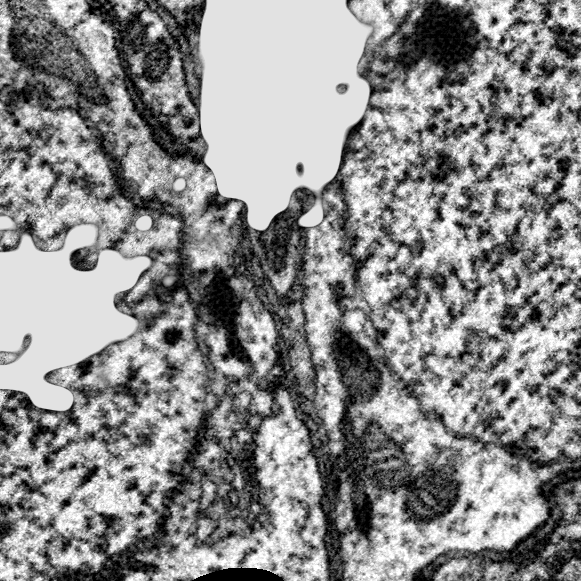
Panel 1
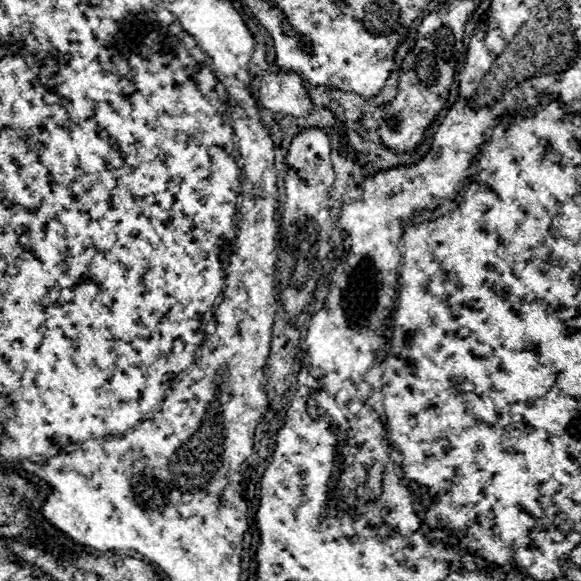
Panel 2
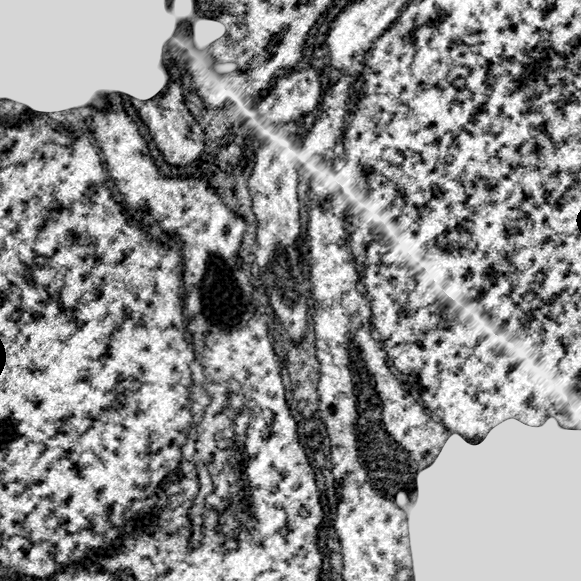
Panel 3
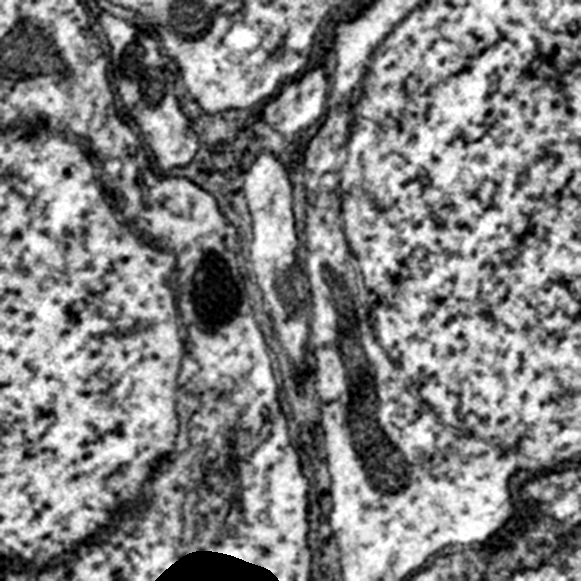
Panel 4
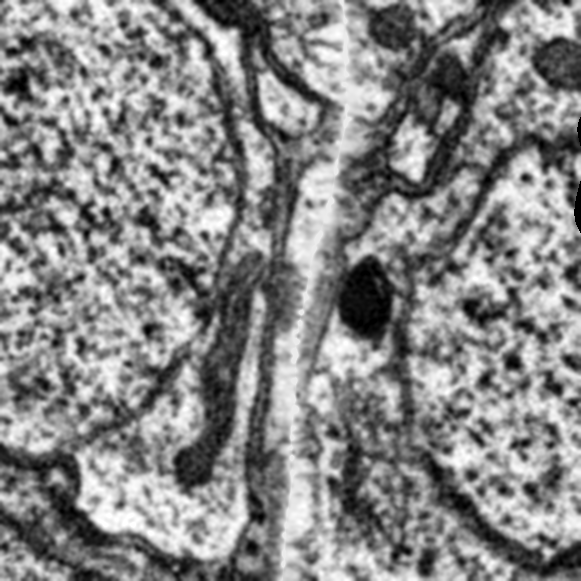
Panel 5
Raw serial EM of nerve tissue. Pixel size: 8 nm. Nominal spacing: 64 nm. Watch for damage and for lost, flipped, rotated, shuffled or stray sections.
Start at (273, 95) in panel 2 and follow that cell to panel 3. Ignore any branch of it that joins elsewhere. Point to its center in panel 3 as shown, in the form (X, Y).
(295, 94)

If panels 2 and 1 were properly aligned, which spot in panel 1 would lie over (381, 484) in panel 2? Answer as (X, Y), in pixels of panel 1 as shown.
(199, 484)

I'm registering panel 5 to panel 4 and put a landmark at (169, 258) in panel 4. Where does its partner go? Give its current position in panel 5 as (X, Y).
(411, 263)

